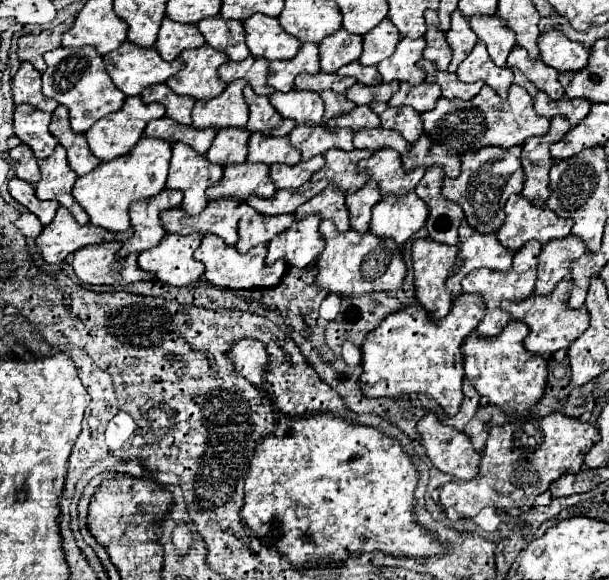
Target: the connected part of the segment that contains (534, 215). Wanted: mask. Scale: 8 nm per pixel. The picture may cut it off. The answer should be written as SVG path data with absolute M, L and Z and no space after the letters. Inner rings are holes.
M512 195L504 205L504 211L506 221L496 237L514 253L520 251L528 241L540 241L544 245L552 239L564 239L572 231L570 219L554 217L546 205L534 207L522 195Z

